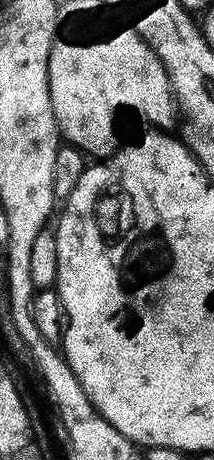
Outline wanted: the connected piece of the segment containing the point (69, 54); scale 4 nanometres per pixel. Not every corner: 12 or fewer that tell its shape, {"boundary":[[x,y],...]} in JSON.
{"boundary":[[84,17],[48,64],[56,123],[112,133],[120,109],[178,121],[135,29]]}

